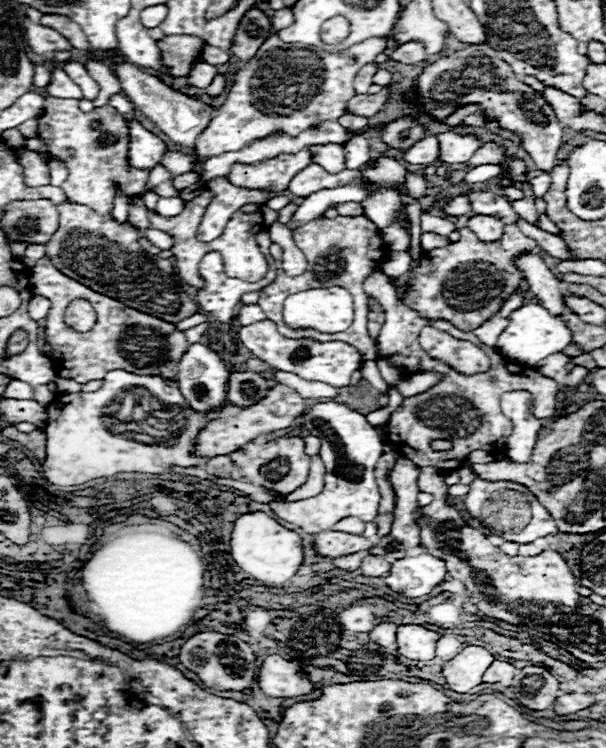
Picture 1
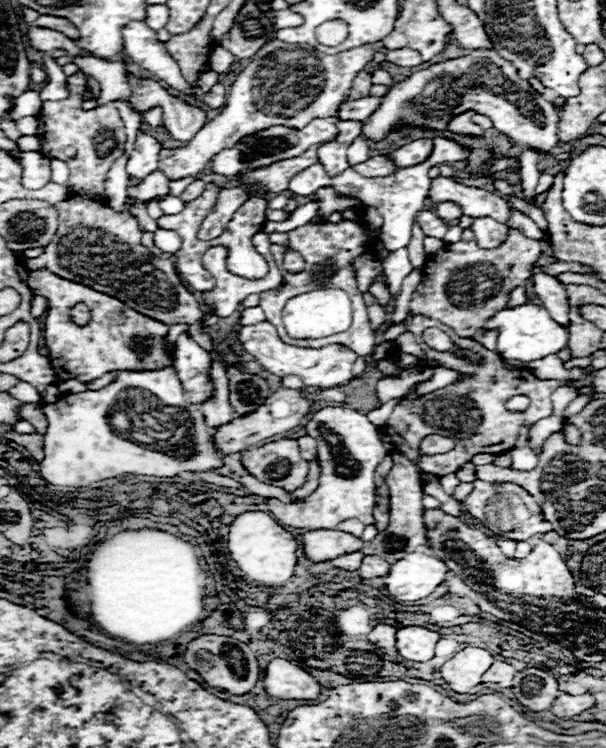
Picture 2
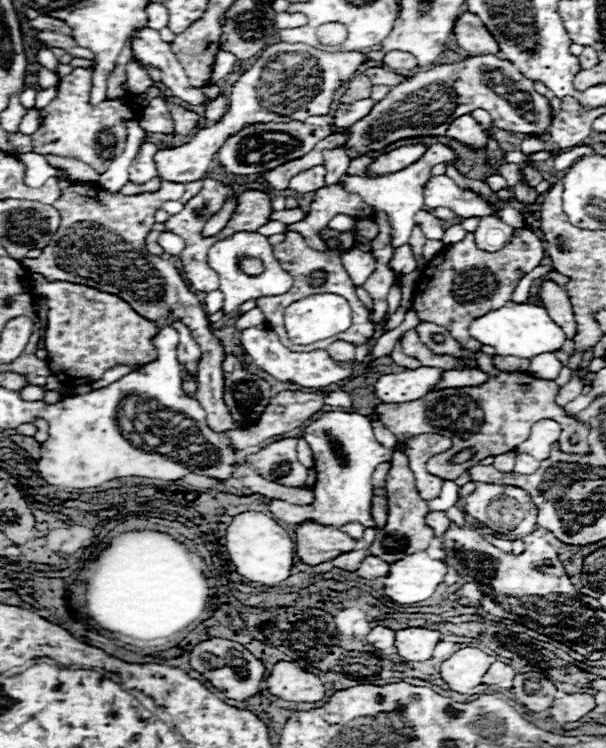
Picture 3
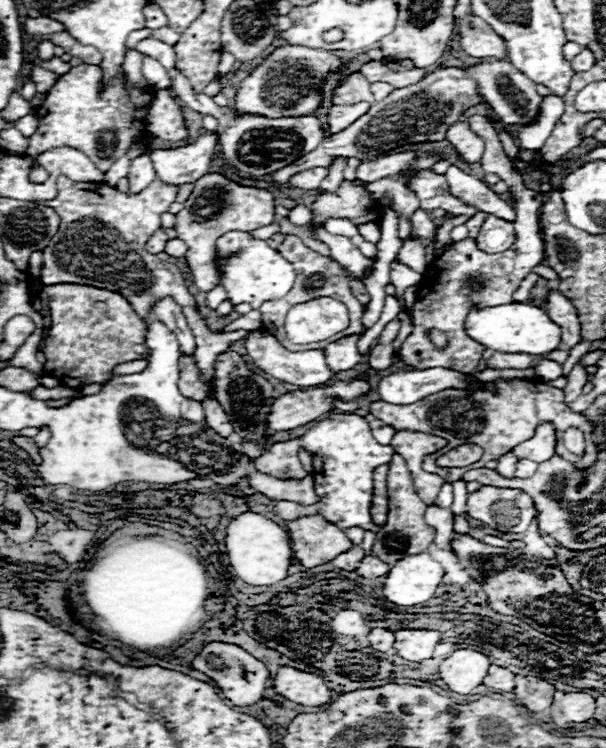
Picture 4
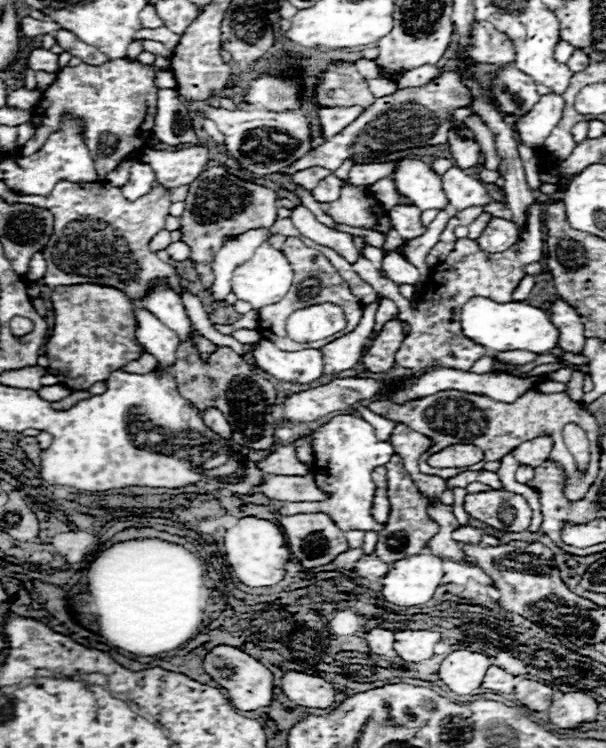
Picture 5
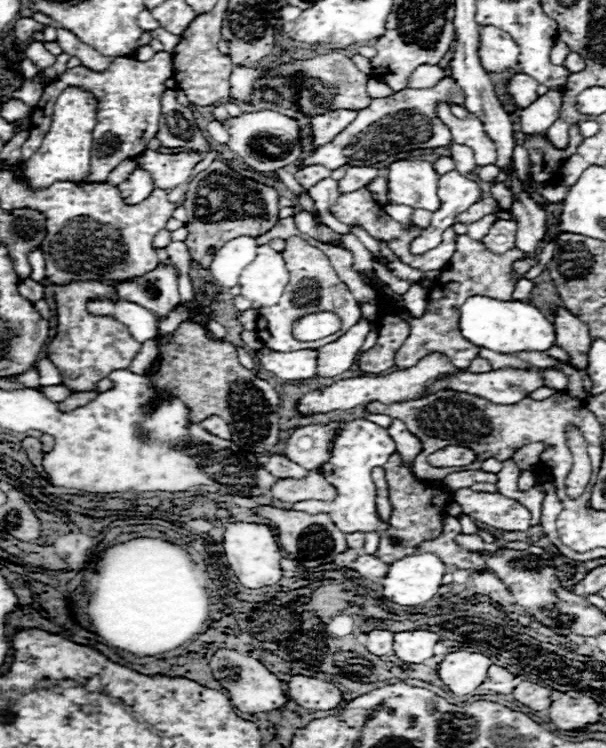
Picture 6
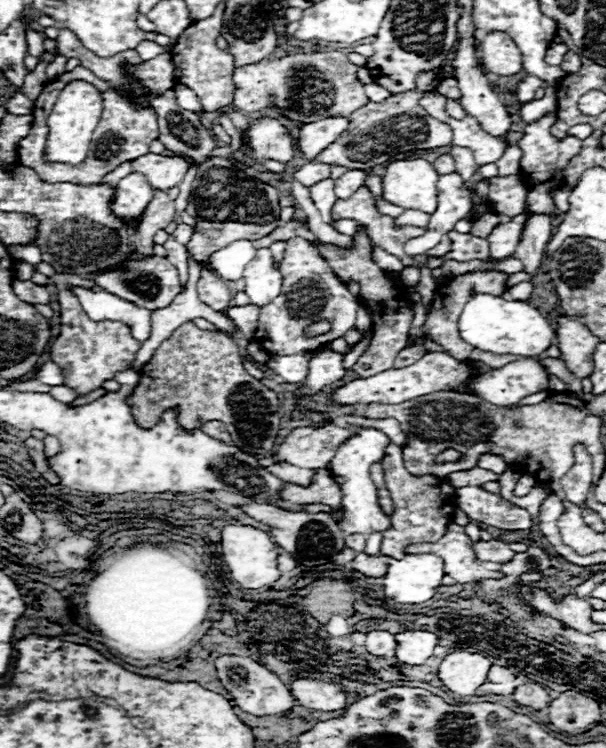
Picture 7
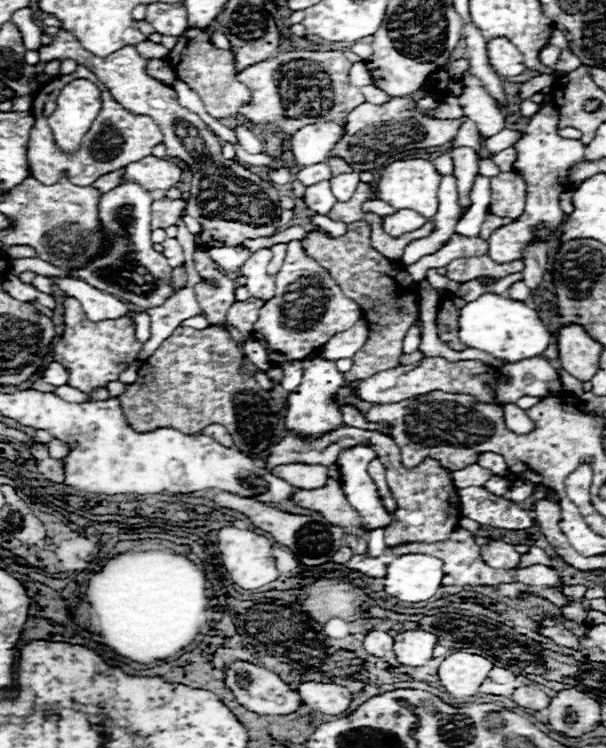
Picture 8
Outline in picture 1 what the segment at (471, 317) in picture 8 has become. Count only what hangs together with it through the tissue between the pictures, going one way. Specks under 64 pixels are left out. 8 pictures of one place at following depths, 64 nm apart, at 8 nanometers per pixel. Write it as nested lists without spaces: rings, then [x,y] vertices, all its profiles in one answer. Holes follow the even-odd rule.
[[[524,304],[518,308],[506,330],[498,338],[498,350],[514,362],[536,366],[542,358],[562,352],[572,342],[572,332],[560,316],[552,316],[542,304]]]

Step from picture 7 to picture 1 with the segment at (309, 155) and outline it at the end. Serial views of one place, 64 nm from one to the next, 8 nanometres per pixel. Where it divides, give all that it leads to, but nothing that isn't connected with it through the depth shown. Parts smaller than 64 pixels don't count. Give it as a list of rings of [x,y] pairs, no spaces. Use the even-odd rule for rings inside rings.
[[[384,86],[380,94],[356,94],[352,98],[352,102],[348,102],[348,110],[346,112],[372,118],[380,110],[384,110],[384,106],[388,104],[388,98],[390,98],[390,88],[388,86]]]

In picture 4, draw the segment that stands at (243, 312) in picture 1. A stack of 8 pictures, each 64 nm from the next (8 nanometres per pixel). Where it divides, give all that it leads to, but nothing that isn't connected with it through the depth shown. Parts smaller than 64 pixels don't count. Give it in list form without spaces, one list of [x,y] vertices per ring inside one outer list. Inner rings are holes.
[[[250,310],[248,314],[240,316],[232,324],[228,324],[228,330],[258,330],[262,328],[262,314],[258,310]]]

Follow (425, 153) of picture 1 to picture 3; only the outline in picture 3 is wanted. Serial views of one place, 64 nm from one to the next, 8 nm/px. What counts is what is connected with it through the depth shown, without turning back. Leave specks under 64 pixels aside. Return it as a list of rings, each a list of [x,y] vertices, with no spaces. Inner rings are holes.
[[[410,144],[410,146],[402,146],[402,148],[396,148],[388,154],[382,154],[376,158],[376,162],[368,168],[374,176],[382,176],[382,174],[390,174],[390,172],[396,172],[396,170],[402,170],[406,166],[410,166],[412,162],[420,160],[422,154],[428,150],[426,144]]]

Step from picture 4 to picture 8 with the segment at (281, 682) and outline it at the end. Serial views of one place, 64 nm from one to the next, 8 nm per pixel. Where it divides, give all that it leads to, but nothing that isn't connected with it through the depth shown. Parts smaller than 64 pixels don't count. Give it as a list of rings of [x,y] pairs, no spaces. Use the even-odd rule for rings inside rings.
[[[300,682],[296,688],[302,704],[322,714],[342,714],[348,710],[352,694],[338,684],[324,682]]]

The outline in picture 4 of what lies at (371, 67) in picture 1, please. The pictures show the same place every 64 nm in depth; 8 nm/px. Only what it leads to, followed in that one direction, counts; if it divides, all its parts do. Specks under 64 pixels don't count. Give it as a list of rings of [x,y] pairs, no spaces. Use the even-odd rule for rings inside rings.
[[[354,72],[336,90],[334,104],[356,104],[356,102],[362,102],[362,100],[372,102],[374,96],[370,92],[370,82],[360,72]]]

